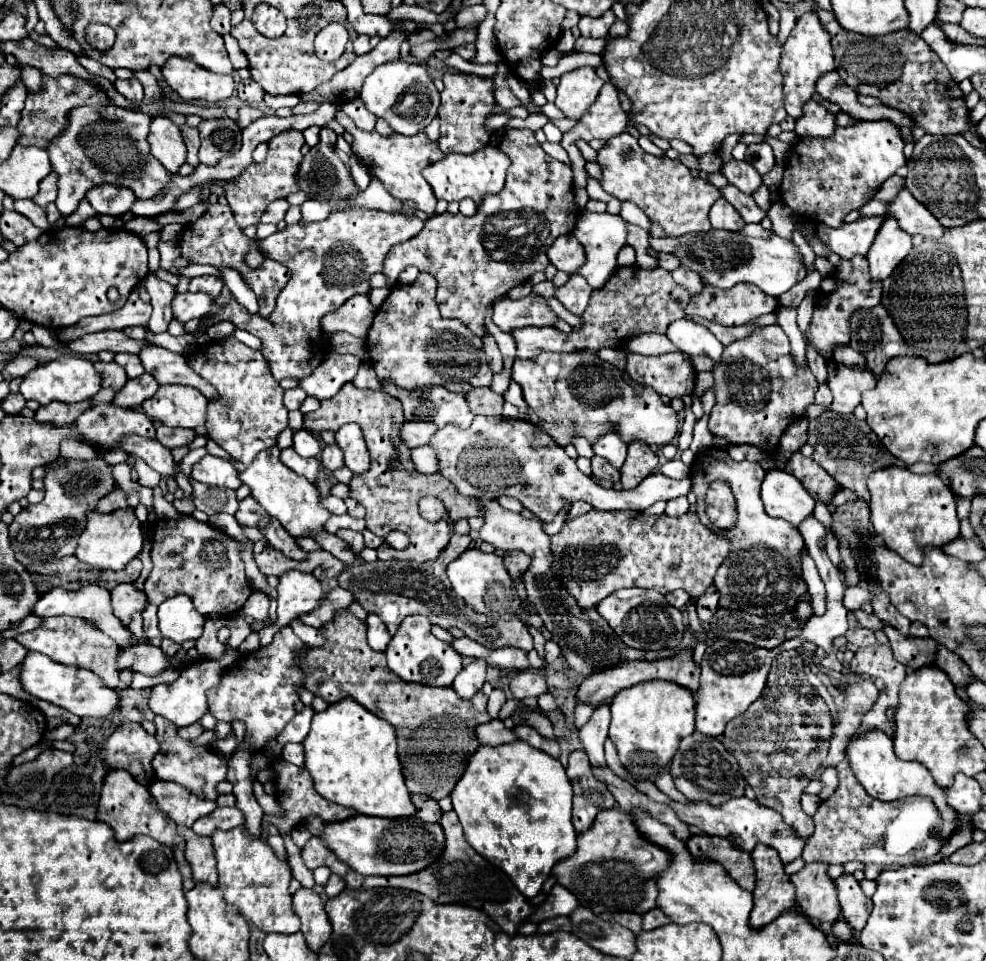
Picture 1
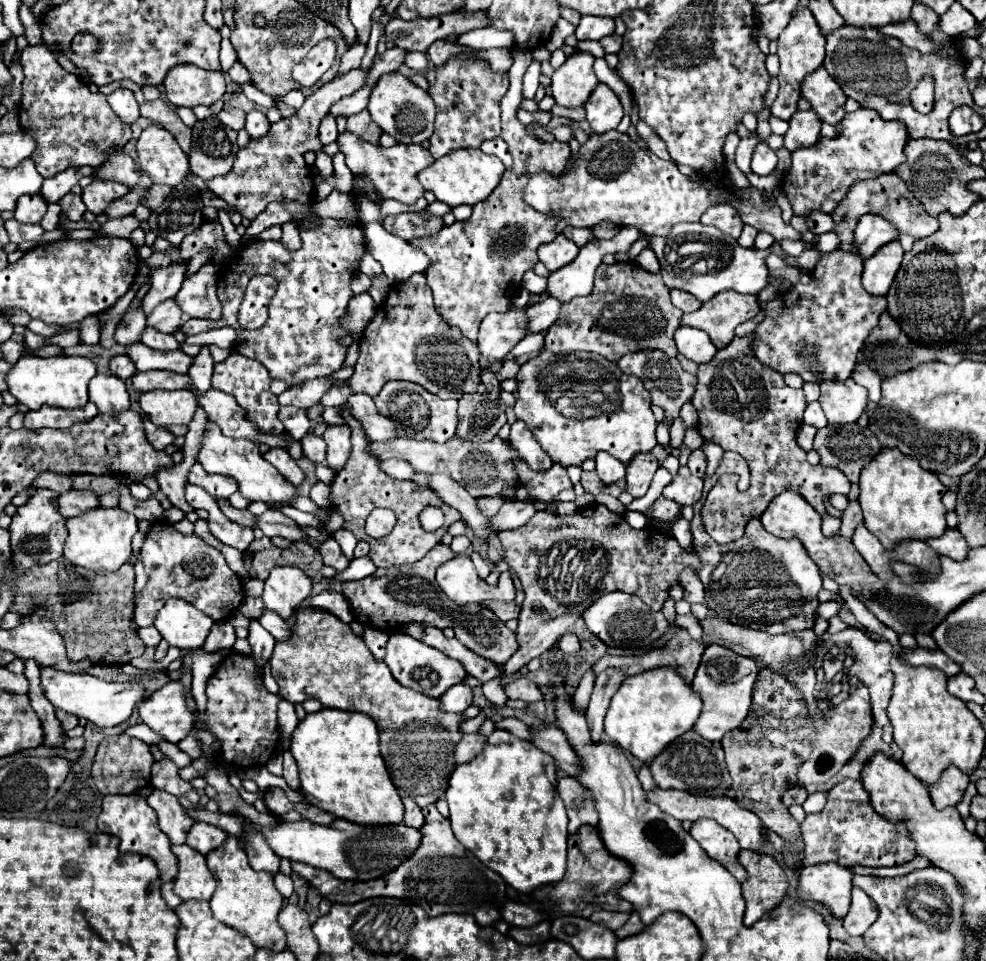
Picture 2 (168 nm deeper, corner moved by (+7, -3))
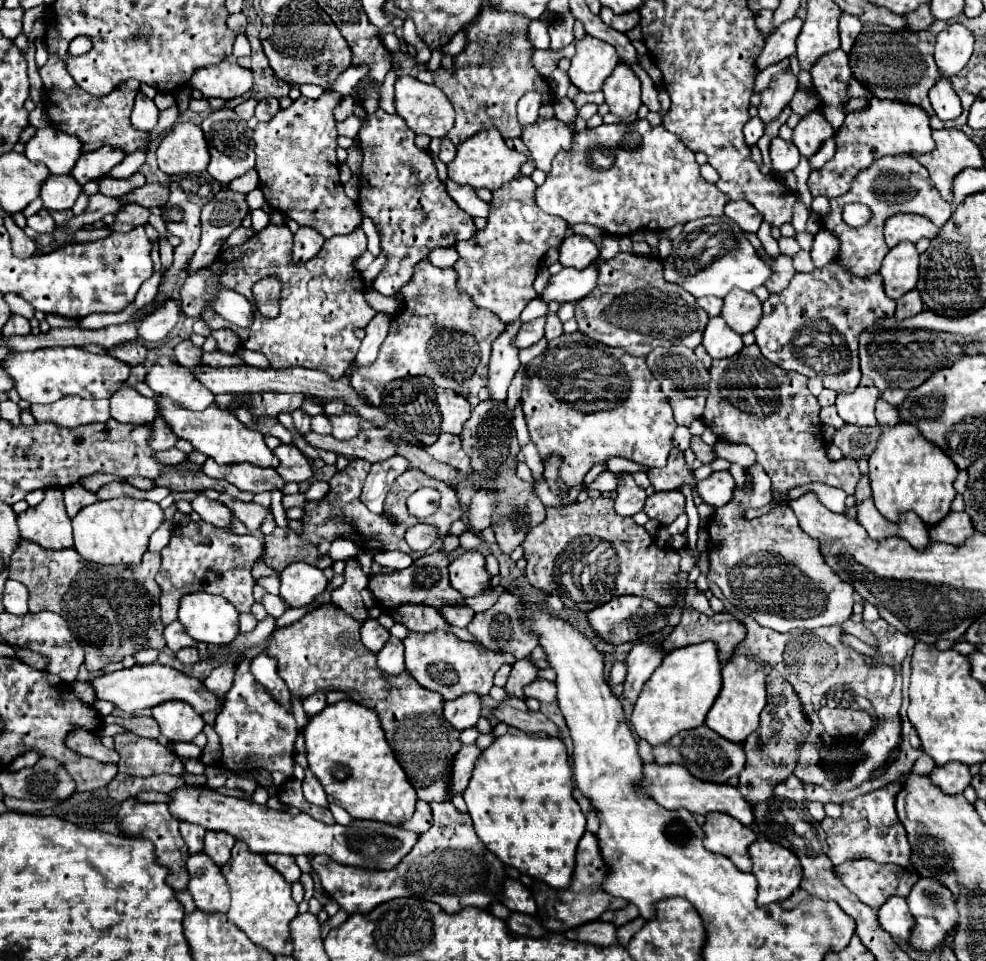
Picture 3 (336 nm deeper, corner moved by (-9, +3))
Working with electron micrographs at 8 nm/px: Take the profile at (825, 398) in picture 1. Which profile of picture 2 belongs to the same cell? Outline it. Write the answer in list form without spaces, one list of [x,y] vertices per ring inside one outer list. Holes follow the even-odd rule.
[[[808,403],[806,411],[804,411],[804,423],[814,425],[816,429],[826,427],[826,423],[828,423],[828,421],[826,421],[826,415],[824,415],[824,411],[822,411],[820,403]]]

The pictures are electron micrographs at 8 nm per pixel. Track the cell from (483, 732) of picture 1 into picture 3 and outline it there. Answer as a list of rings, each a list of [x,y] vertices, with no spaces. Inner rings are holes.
[[[468,745],[462,747],[454,761],[452,761],[452,773],[450,773],[450,781],[448,781],[448,799],[452,799],[454,795],[462,795],[466,791],[466,785],[470,781],[474,763],[480,755],[480,749],[476,745]]]

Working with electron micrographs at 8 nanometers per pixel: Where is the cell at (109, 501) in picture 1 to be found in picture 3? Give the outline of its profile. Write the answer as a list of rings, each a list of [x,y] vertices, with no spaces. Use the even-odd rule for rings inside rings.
[[[80,483],[70,485],[70,487],[64,489],[64,505],[66,505],[68,517],[74,517],[82,507],[92,505],[92,503],[96,503],[96,501],[98,501],[96,493],[86,491]]]

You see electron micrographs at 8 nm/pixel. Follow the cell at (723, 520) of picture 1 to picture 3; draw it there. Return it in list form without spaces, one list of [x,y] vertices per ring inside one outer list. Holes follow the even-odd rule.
[[[758,345],[744,347],[736,357],[728,357],[724,361],[712,361],[710,367],[710,395],[704,409],[704,423],[716,433],[718,439],[728,443],[744,443],[754,449],[758,463],[764,467],[768,477],[772,479],[774,497],[780,493],[788,493],[790,487],[806,485],[812,481],[820,481],[838,489],[844,489],[846,495],[854,493],[854,487],[860,479],[860,471],[854,459],[830,461],[826,457],[826,443],[820,439],[822,425],[820,425],[820,405],[818,399],[806,387],[808,377],[800,373],[788,373],[776,365],[772,365],[758,349]]]

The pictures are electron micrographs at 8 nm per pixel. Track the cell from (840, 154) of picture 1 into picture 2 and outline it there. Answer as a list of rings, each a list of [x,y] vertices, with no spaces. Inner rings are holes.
[[[860,107],[840,121],[838,131],[840,135],[834,139],[822,137],[814,143],[814,147],[796,149],[792,153],[792,167],[782,179],[782,191],[786,193],[794,215],[808,217],[814,211],[832,213],[856,179],[862,181],[884,173],[894,173],[894,169],[904,163],[902,149],[908,141],[908,133],[898,121],[880,119],[876,111]]]

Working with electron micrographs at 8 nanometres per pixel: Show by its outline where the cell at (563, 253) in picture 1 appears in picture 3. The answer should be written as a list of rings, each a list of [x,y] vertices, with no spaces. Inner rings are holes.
[[[584,235],[566,237],[560,245],[560,263],[564,267],[586,269],[598,259],[598,247]]]

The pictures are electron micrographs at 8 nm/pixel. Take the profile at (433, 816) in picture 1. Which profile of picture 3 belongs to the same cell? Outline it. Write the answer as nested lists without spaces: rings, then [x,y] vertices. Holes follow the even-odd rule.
[[[418,801],[416,805],[416,813],[412,815],[412,819],[408,819],[406,823],[402,823],[400,827],[402,829],[408,829],[408,831],[414,831],[414,833],[424,833],[428,827],[432,825],[432,809],[428,803],[424,801]]]

